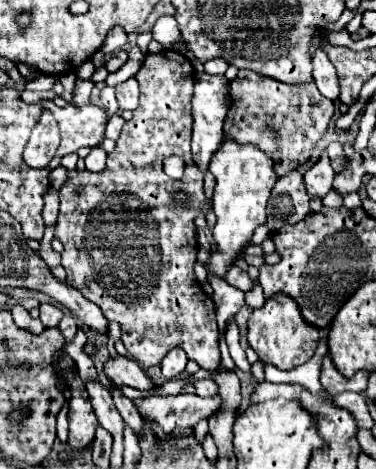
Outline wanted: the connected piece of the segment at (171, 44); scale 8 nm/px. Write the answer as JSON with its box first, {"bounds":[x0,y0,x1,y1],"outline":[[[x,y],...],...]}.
{"bounds":[152,16,188,54],"outline":[[[160,16],[154,30],[152,30],[152,36],[154,40],[158,40],[164,48],[176,48],[180,50],[182,54],[188,52],[188,46],[186,46],[186,40],[182,38],[180,34],[180,28],[178,28],[178,22],[172,18],[172,16]]]}

